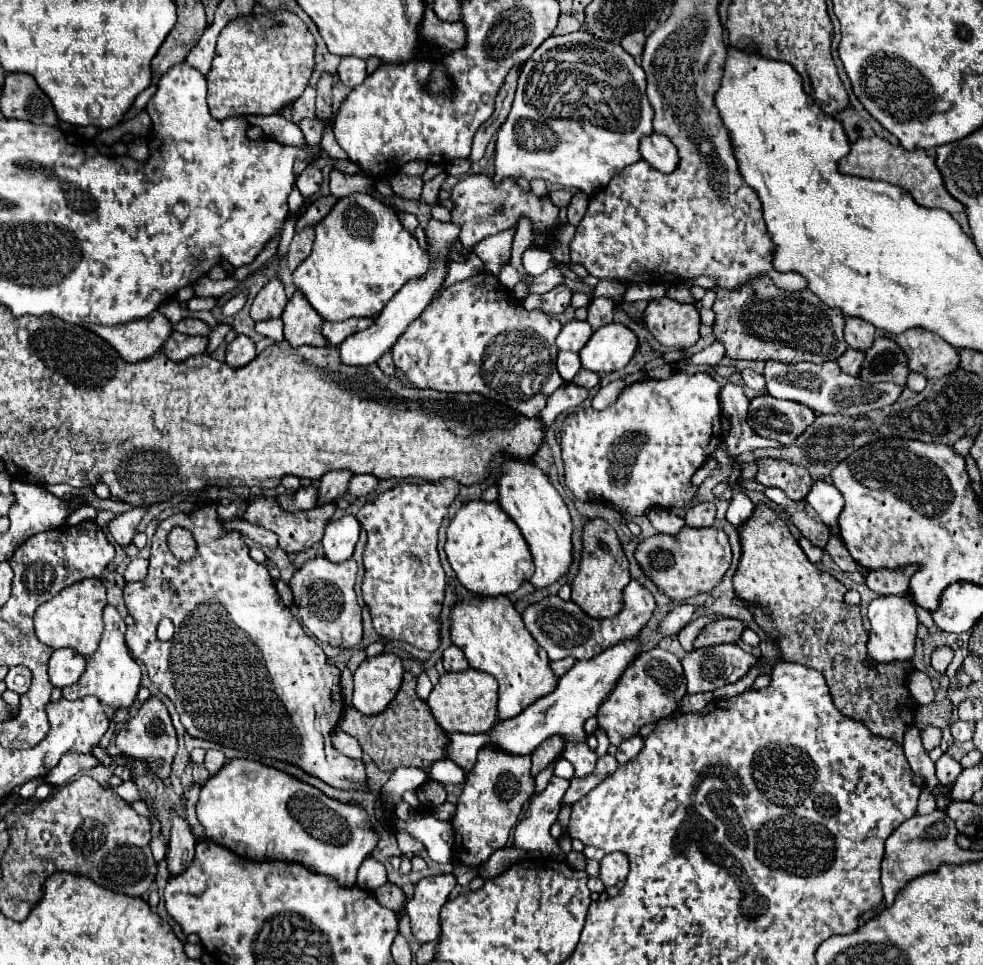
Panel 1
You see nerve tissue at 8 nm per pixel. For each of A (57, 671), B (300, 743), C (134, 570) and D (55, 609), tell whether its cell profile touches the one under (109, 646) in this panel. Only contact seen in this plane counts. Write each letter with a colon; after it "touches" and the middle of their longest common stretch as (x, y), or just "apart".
A: touches (80, 677)
B: touches (124, 639)
C: apart
D: touches (101, 634)

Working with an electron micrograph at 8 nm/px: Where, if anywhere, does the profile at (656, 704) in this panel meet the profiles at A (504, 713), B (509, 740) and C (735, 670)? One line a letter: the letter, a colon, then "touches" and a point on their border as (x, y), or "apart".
A: apart
B: touches (615, 684)
C: touches (684, 675)

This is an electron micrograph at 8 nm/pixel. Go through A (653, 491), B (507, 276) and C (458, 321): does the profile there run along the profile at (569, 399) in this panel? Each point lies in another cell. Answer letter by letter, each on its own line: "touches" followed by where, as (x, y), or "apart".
A: touches (572, 411)
B: apart
C: touches (549, 396)

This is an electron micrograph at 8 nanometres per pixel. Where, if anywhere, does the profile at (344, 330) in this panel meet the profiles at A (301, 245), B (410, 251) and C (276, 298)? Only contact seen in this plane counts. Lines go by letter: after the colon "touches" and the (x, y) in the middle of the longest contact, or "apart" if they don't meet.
A: apart
B: touches (350, 317)
C: apart

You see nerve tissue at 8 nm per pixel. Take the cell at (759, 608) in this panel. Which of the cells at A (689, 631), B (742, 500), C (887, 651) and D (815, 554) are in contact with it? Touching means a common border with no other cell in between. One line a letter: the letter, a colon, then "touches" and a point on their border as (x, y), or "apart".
A: apart
B: touches (748, 519)
C: touches (880, 661)
D: touches (806, 554)

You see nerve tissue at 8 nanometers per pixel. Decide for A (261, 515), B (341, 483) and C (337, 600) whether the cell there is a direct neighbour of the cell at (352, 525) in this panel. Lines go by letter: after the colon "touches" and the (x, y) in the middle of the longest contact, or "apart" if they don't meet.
A: touches (324, 530)
B: apart
C: touches (336, 561)

